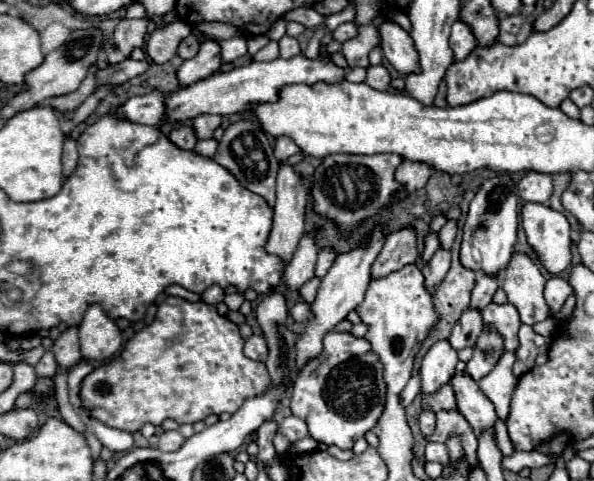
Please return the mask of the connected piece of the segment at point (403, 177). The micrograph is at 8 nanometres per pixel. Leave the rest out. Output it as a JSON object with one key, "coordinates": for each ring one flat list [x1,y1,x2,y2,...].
{"coordinates":[[403,160,403,164,397,168,397,182,403,184,403,194,411,194,413,190,419,190,427,184,431,174,431,168,427,164,417,164,411,160]]}

